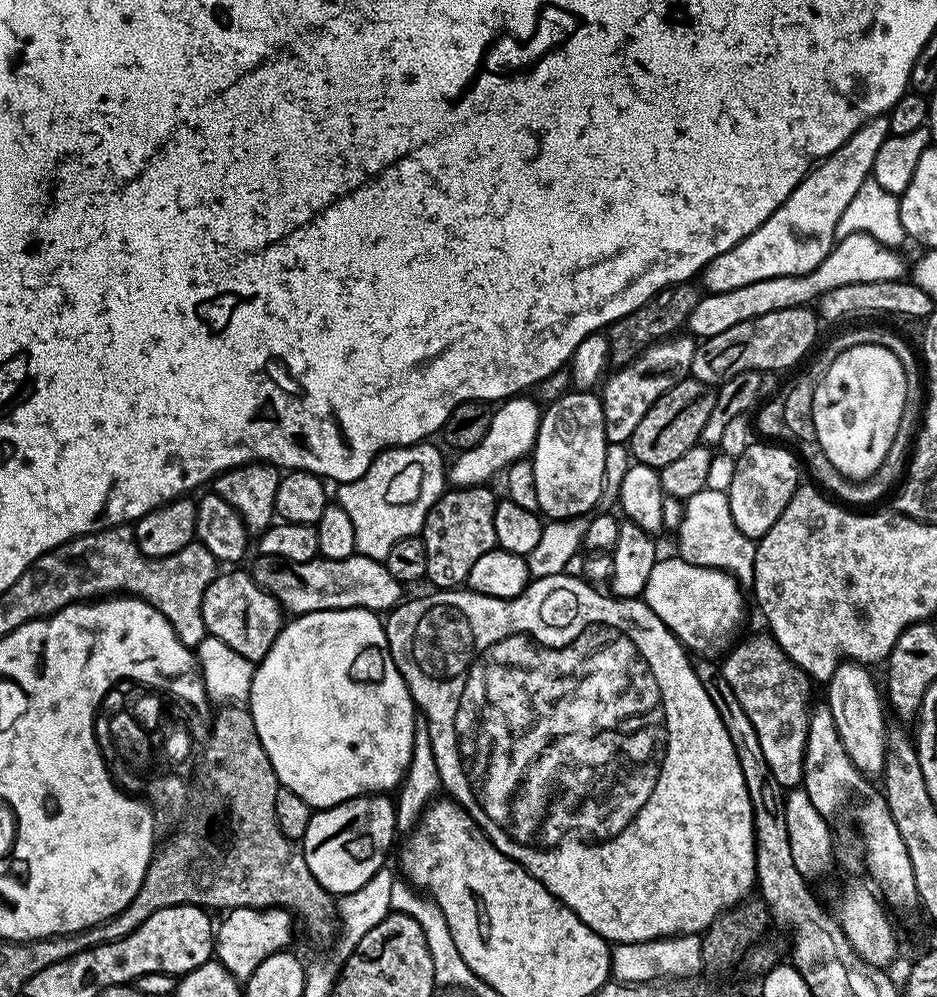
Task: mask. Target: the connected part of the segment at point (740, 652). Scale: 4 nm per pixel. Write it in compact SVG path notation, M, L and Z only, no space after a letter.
M771 634L752 636L749 640L741 639L723 657L722 675L724 680L734 690L738 702L742 702L742 710L746 710L746 718L754 722L754 730L758 734L758 743L762 745L762 754L766 754L766 766L770 766L770 774L779 782L781 788L791 790L804 779L804 747L808 737L808 704L809 677L805 676L778 646Z

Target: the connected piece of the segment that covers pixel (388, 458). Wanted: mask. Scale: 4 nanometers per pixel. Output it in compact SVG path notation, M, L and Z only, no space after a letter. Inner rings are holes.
M432 442L410 444L407 448L385 448L372 460L372 465L358 478L349 484L339 485L334 492L335 503L339 504L346 514L350 514L350 522L354 525L354 542L356 552L371 560L383 561L386 554L394 547L398 538L421 535L426 514L434 506L434 502L446 491L446 460Z

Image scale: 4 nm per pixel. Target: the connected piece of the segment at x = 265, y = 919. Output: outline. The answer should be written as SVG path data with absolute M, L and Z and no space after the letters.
M230 908L223 916L224 921L219 921L214 932L214 956L237 981L247 981L270 954L283 952L291 945L294 917L285 908Z

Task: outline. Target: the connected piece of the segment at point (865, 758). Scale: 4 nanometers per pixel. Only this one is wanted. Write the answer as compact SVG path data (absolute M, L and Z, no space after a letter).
M840 663L826 682L826 688L828 688L826 707L831 710L833 718L836 719L842 746L846 746L854 766L863 772L865 777L873 778L872 776L879 777L884 770L884 755L888 749L890 724L889 721L884 721L886 706L882 701L881 691L879 694L868 672L871 671L863 664Z

